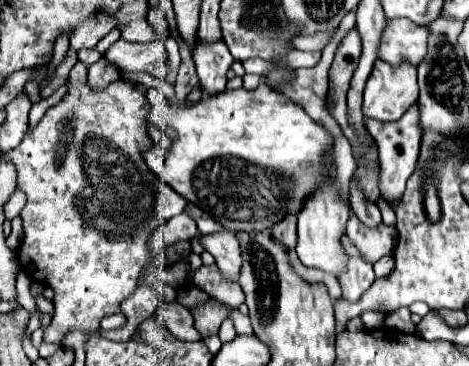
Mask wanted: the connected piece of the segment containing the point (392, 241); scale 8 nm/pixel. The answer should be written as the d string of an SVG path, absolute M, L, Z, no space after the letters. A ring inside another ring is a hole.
M356 215L348 219L346 235L354 241L354 245L358 245L358 249L362 249L362 255L370 263L376 263L386 253L392 253L394 245L398 243L398 233L394 227L382 223L376 229L370 229Z

